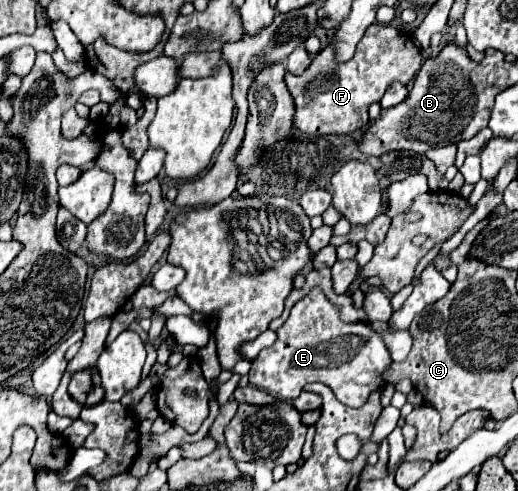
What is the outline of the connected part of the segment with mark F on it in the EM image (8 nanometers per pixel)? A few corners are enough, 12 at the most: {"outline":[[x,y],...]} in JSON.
{"outline":[[372,24],[350,62],[316,54],[286,74],[294,126],[310,136],[368,124],[390,82],[408,84],[420,48]]}

